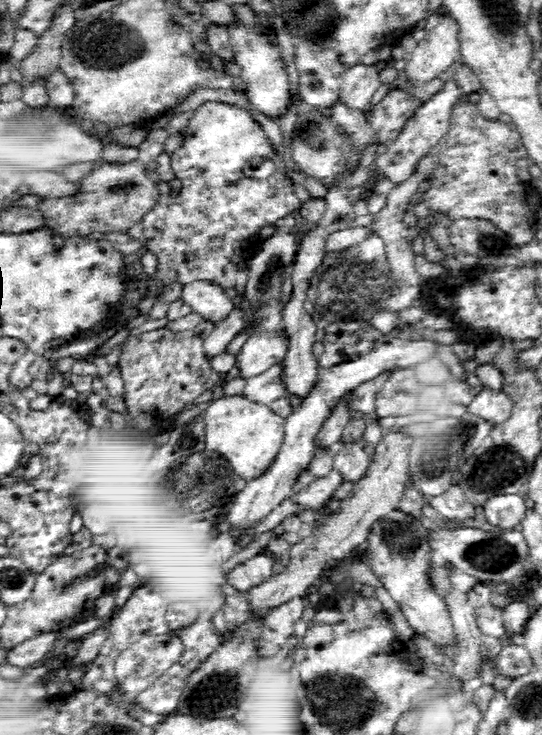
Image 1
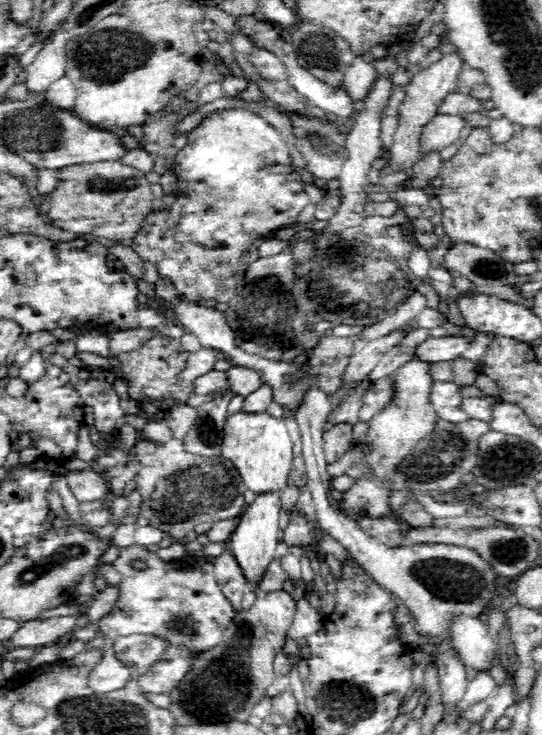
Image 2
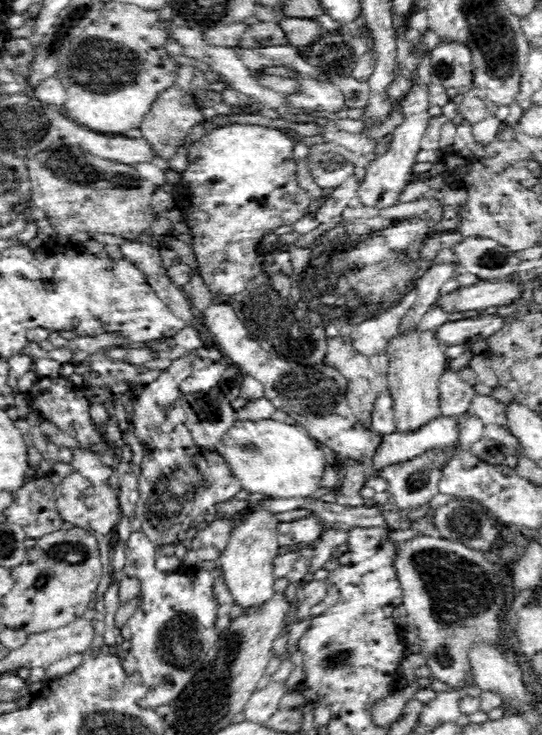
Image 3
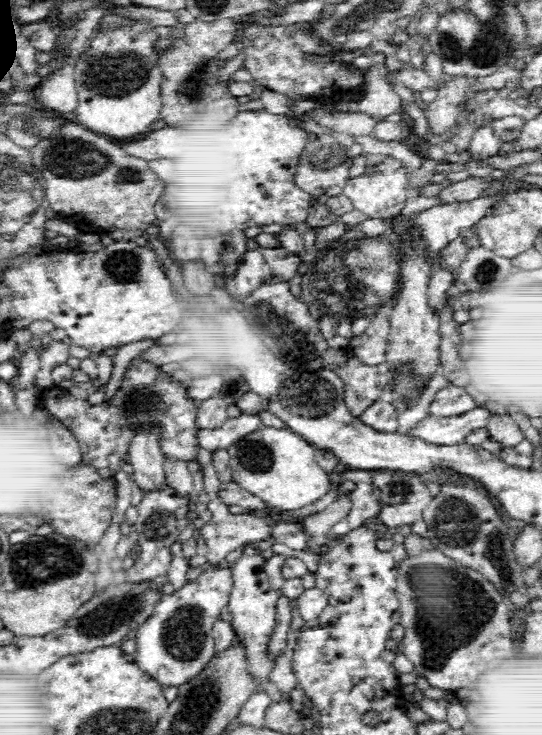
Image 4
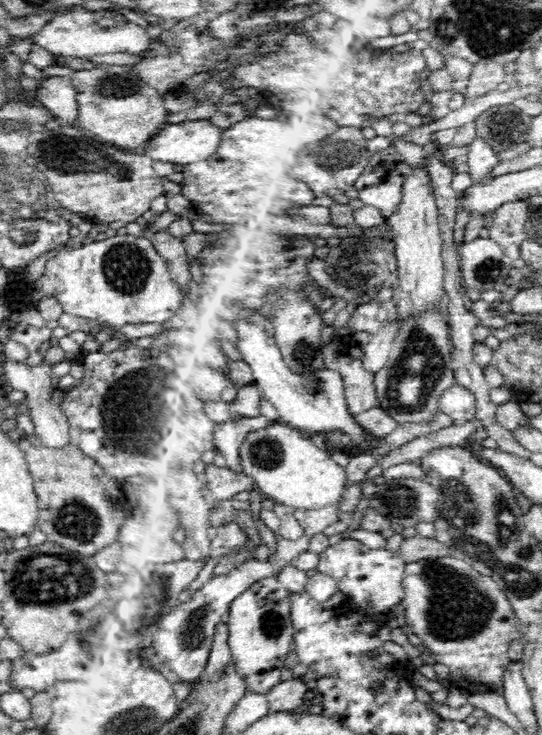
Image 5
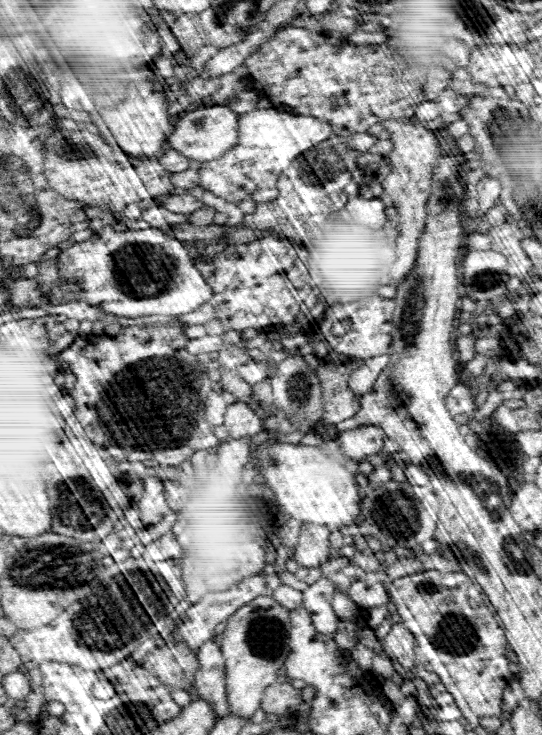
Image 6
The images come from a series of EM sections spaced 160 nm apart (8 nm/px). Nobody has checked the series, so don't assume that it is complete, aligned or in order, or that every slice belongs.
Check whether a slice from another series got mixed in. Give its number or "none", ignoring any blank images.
none

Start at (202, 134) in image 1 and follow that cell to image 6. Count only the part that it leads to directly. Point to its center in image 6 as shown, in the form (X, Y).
(268, 142)

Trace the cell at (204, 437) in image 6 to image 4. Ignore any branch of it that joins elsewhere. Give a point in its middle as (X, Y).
(104, 430)

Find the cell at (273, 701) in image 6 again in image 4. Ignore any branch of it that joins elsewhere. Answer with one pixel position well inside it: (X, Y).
(280, 716)

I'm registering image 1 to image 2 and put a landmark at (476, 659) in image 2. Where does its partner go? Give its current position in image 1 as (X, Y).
(462, 667)

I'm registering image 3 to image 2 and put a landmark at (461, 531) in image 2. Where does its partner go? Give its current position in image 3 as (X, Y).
(456, 527)

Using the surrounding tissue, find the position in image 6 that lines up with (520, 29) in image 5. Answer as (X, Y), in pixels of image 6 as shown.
(524, 32)

